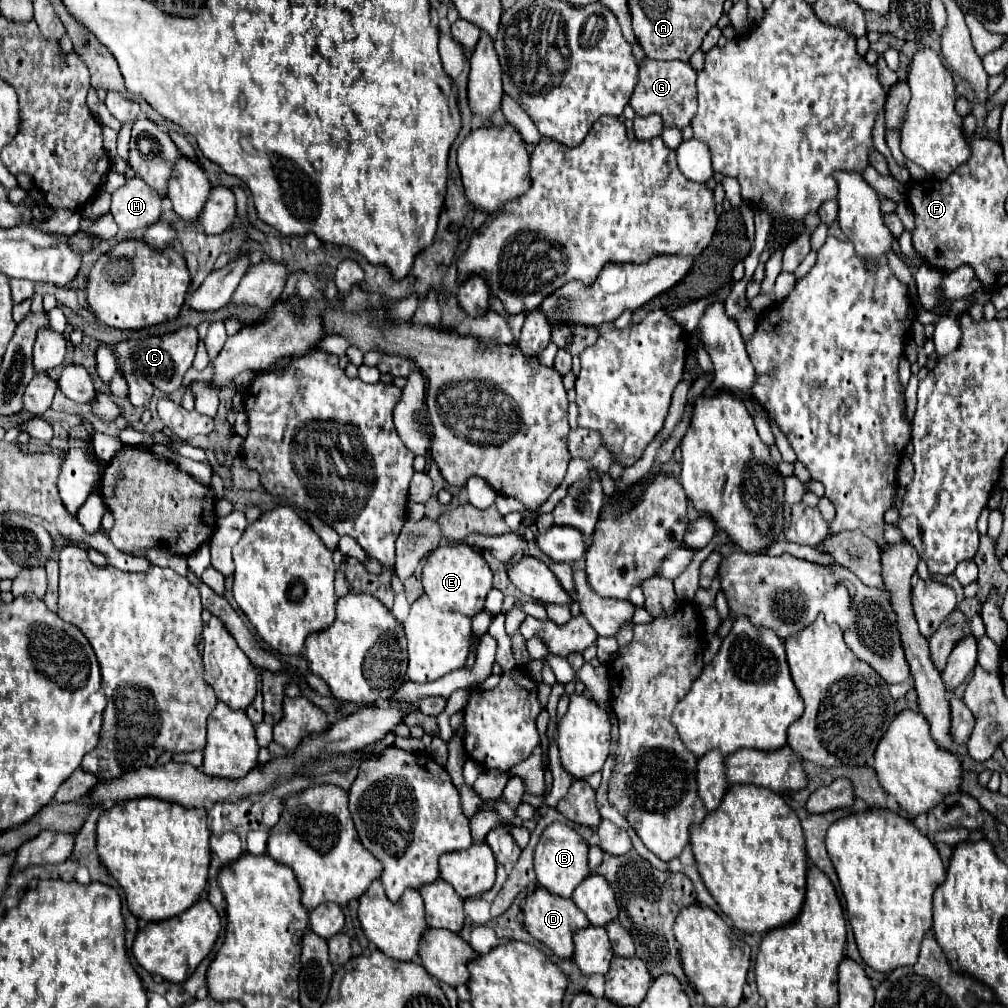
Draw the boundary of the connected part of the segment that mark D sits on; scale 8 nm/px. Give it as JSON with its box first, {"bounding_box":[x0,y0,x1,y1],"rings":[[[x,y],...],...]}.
{"bounding_box":[523,886,589,958],"rings":[[[537,886],[529,896],[527,896],[527,902],[523,906],[523,916],[525,916],[525,928],[527,932],[543,942],[555,956],[559,958],[571,958],[573,954],[573,934],[585,926],[589,926],[589,920],[587,916],[573,904],[573,900],[565,900],[561,896],[553,896],[549,894],[545,888]]]}

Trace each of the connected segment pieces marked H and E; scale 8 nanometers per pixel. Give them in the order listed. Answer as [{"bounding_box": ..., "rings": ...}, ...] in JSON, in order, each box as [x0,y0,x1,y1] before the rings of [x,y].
[{"bounding_box":[111,178,161,232],"rings":[[[133,178],[111,194],[111,214],[123,232],[143,230],[159,220],[161,198],[141,178]]]},{"bounding_box":[423,542,491,616],"rings":[[[459,542],[457,546],[437,546],[427,556],[427,562],[423,566],[423,588],[425,594],[441,608],[441,610],[451,610],[459,612],[465,616],[475,616],[483,610],[485,606],[485,596],[491,590],[491,568],[483,560],[479,552],[475,552],[471,546]]]}]

